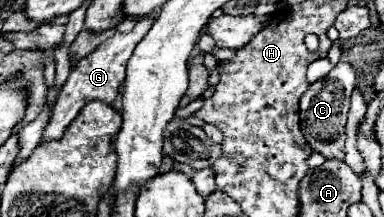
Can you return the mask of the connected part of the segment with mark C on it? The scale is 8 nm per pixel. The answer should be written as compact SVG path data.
M339 62L325 78L309 84L307 92L299 100L301 132L309 142L309 146L315 152L321 152L325 158L339 158L339 160L345 158L345 122L353 90L355 90L355 72L351 64Z

